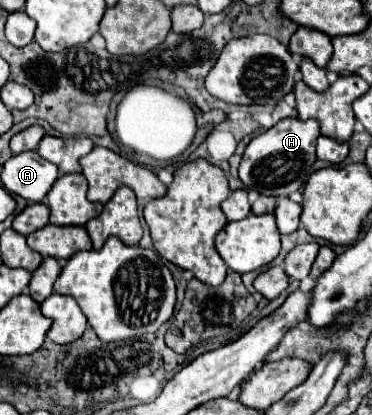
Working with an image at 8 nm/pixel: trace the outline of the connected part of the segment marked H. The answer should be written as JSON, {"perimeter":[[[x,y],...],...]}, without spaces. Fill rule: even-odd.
{"perimeter":[[[282,118],[270,130],[250,140],[240,162],[240,180],[246,188],[258,190],[264,196],[288,196],[294,190],[300,190],[312,174],[312,164],[316,162],[318,136],[320,124],[316,120]]]}

